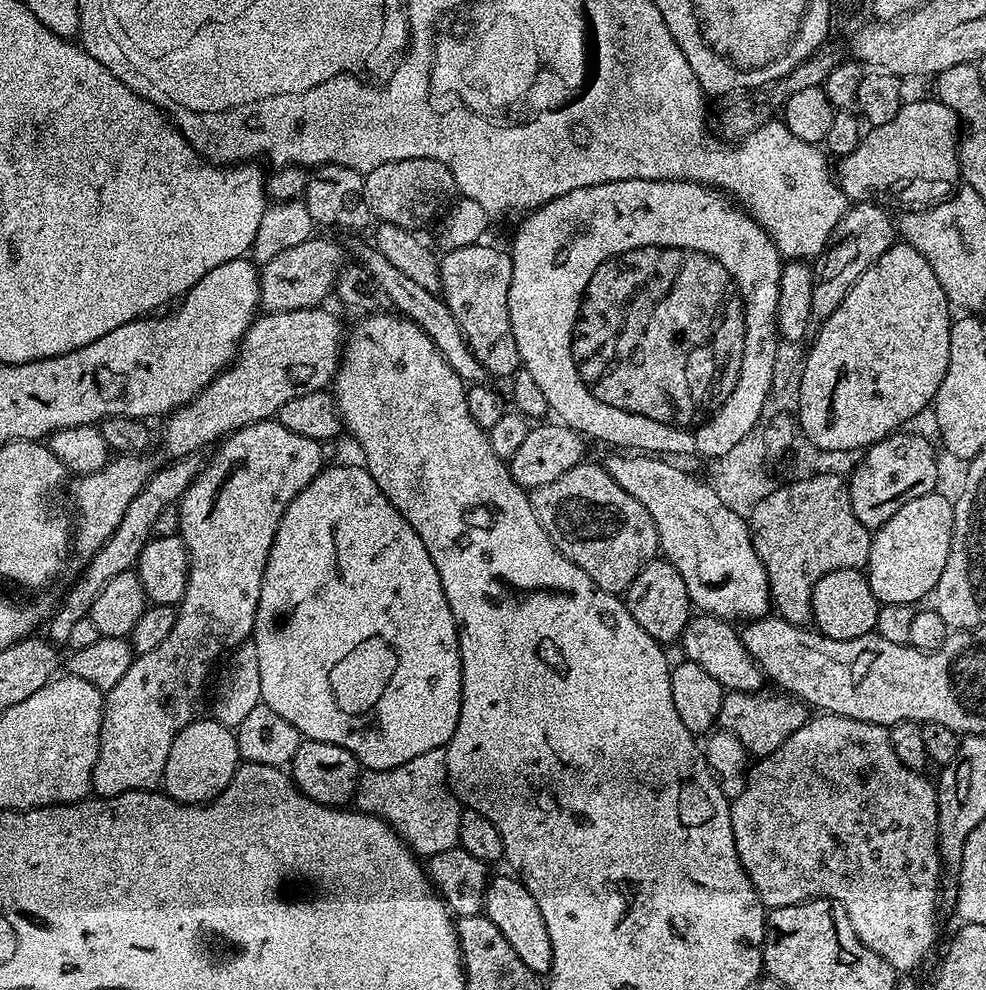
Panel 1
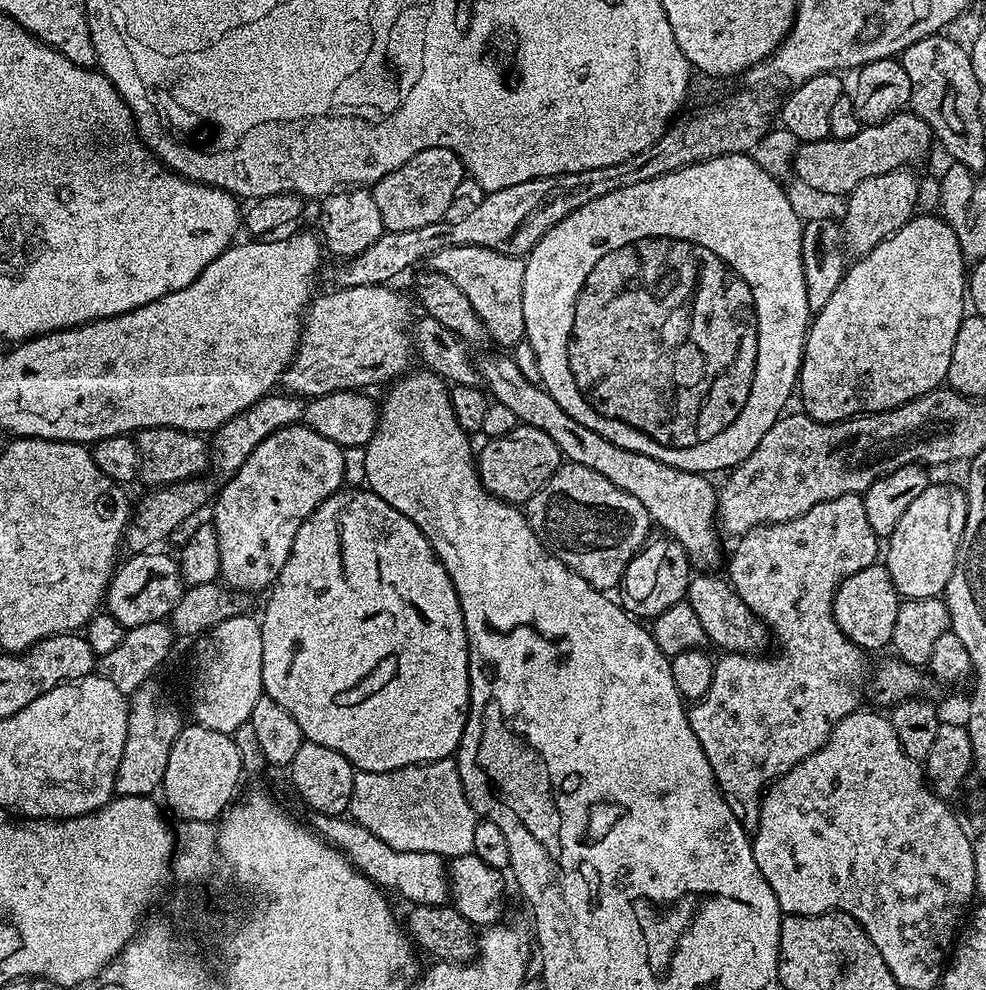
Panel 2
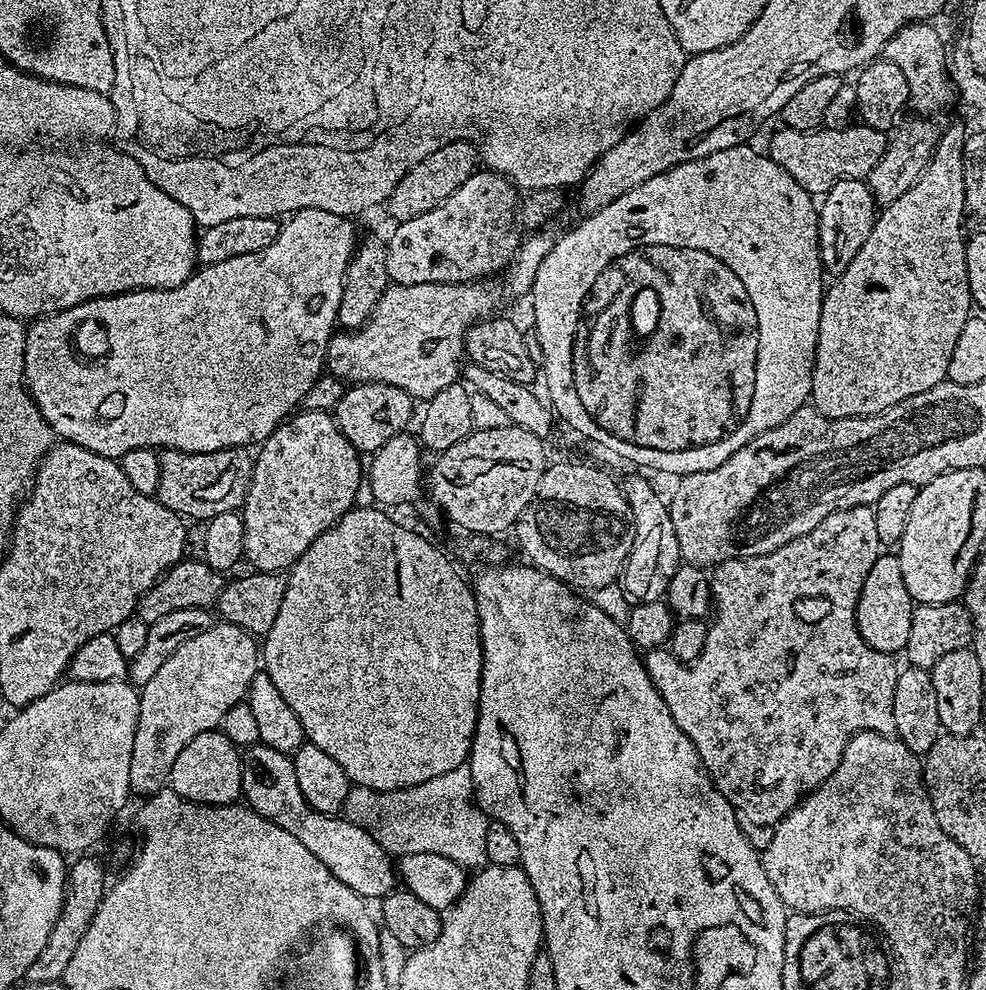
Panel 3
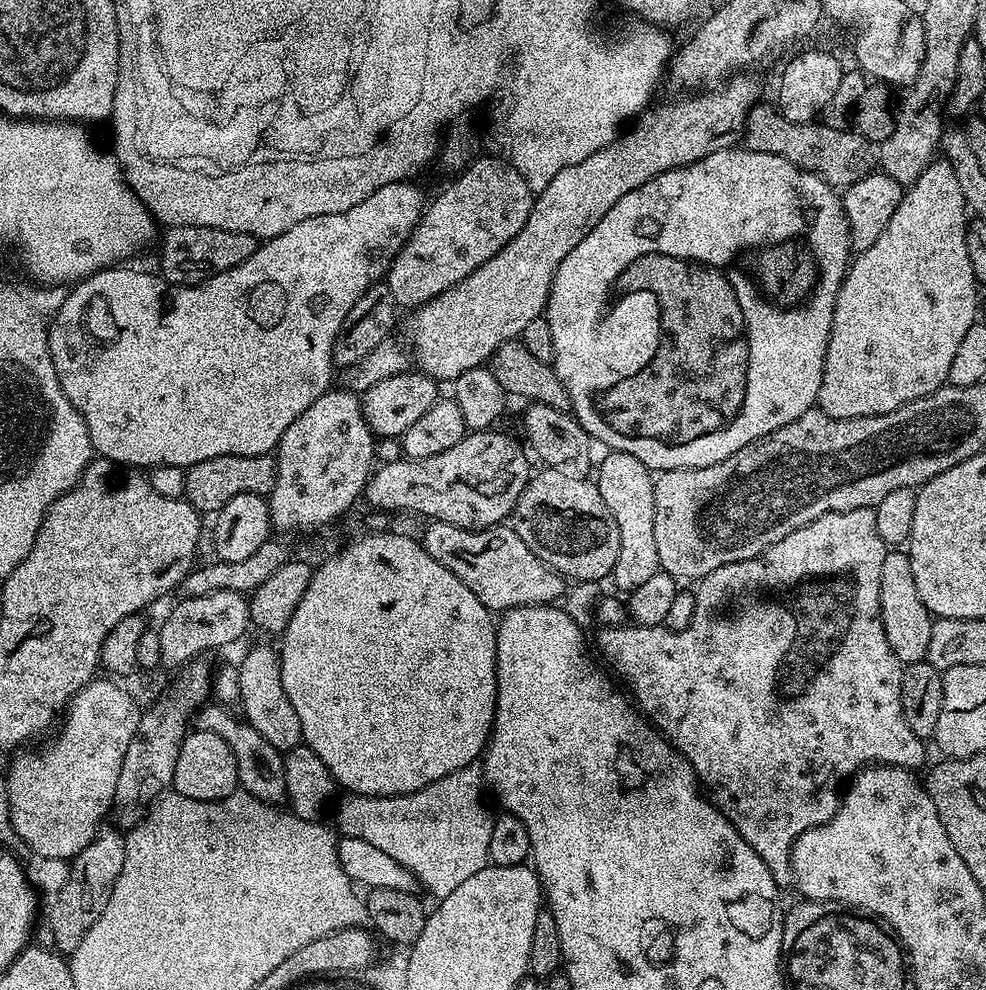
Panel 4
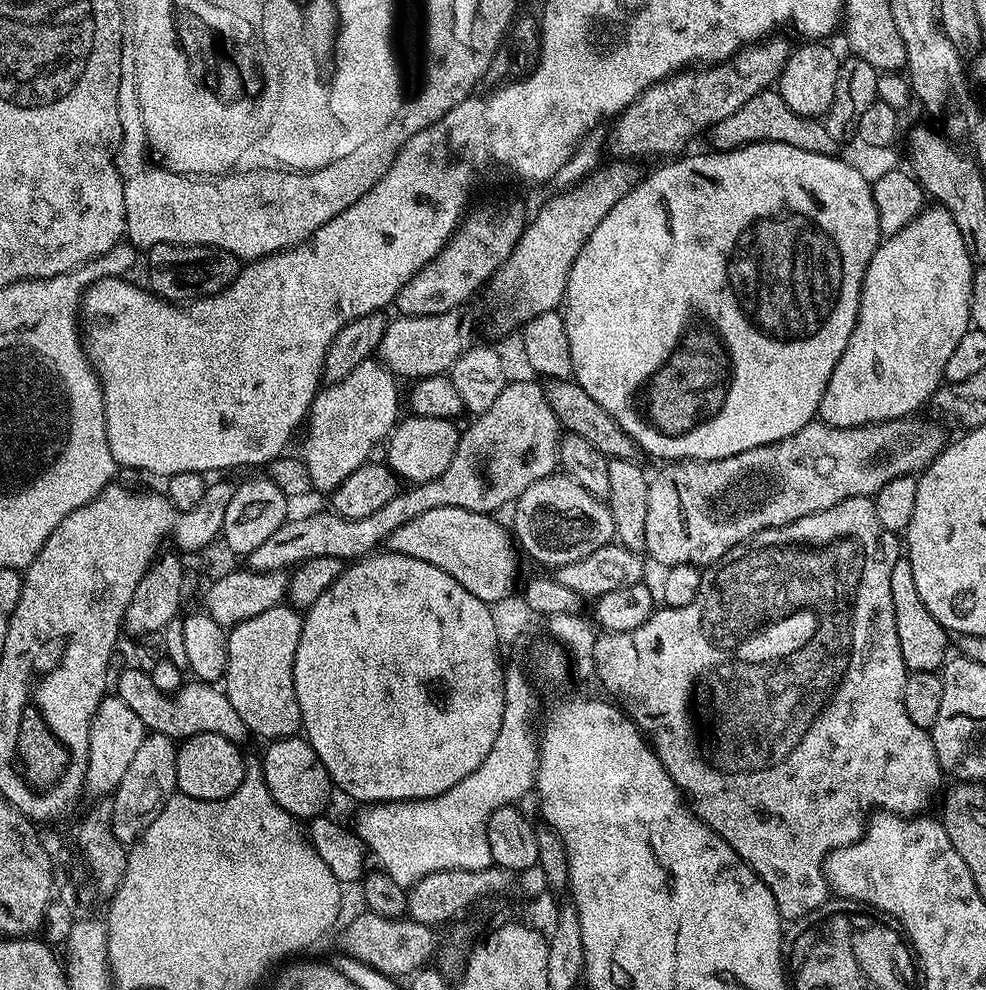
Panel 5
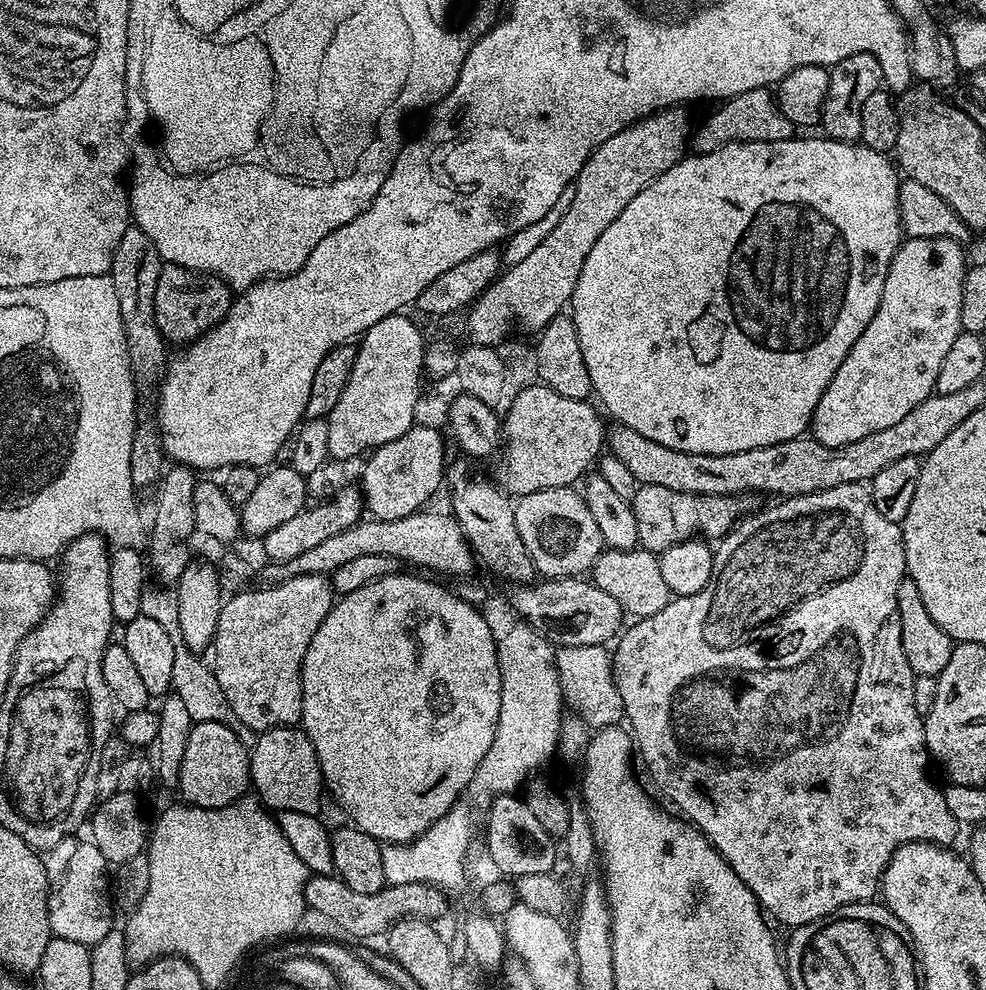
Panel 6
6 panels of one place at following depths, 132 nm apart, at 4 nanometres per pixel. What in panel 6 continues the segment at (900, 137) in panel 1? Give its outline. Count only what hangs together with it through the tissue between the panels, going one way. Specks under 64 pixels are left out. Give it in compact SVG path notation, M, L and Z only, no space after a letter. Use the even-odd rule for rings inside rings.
M767 88L746 90L746 94L731 96L723 101L701 124L695 125L690 136L690 148L693 153L713 152L723 144L734 142L782 142L793 139L794 126L790 118L780 113L774 103L774 96Z

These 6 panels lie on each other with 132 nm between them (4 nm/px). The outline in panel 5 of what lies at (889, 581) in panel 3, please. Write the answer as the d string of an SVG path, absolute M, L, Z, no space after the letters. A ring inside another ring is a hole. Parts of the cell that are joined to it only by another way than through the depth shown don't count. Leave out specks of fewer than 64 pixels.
M898 558L894 570L890 570L890 598L894 598L894 626L898 626L898 647L902 650L902 662L909 672L940 672L949 659L948 639L950 633L943 628L926 610L926 602L918 594L918 585L914 583L914 570L910 570L907 558Z

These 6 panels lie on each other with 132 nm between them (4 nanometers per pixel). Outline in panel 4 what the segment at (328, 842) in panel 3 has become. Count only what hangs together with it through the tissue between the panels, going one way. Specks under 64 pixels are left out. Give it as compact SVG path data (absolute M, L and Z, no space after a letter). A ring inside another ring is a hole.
M209 702L195 713L194 728L198 732L218 734L218 738L222 738L222 742L226 742L226 746L234 750L240 779L239 787L243 791L254 794L254 798L267 804L280 806L287 801L284 756L274 746L270 746L270 742L266 742L266 738L262 738L262 734L258 734L258 730L254 730L254 726L250 726L247 720L222 704Z

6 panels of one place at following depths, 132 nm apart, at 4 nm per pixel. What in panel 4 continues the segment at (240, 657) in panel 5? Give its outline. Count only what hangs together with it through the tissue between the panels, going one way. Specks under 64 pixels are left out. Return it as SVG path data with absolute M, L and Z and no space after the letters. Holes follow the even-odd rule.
M256 644L241 660L238 660L240 673L239 711L270 746L274 746L282 754L287 754L291 748L301 747L304 735L302 722L298 722L298 714L294 706L290 706L290 698L286 698L286 690L282 690L282 670L280 669L280 653L268 644Z

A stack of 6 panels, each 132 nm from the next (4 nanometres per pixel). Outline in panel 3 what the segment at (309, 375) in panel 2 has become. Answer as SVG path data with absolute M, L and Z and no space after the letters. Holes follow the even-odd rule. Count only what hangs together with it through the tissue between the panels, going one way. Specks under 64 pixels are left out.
M536 230L528 237L521 239L516 246L516 253L512 261L502 273L504 281L485 278L471 280L465 284L437 284L431 280L422 280L415 284L389 283L387 290L378 298L370 318L361 326L351 330L340 330L332 337L328 344L326 368L331 375L340 380L353 384L385 384L398 386L398 390L406 390L413 401L426 402L442 390L442 386L457 383L462 372L462 357L464 356L464 335L471 324L478 320L489 319L492 312L504 296L520 296L529 291L534 282L534 274L538 266L542 266L542 258L550 254L552 249L553 233L548 230Z

